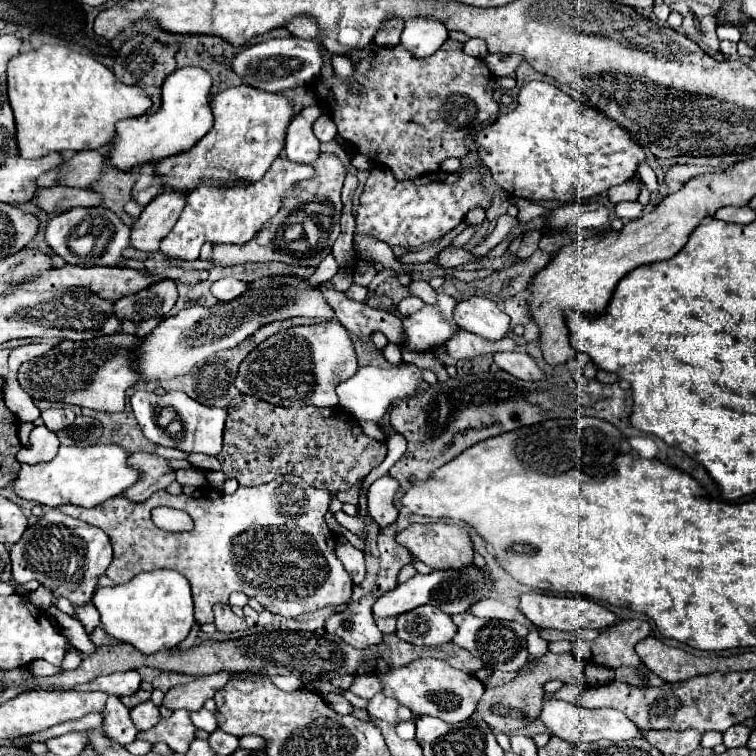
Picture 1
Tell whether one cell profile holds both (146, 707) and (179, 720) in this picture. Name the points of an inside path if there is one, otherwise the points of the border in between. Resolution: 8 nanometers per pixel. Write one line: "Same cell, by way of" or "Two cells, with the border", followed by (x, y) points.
Two cells, with the border (138, 731), (150, 730), (153, 726), (155, 726), (155, 724), (157, 724), (157, 722), (159, 722), (159, 720), (161, 720), (162, 717)

